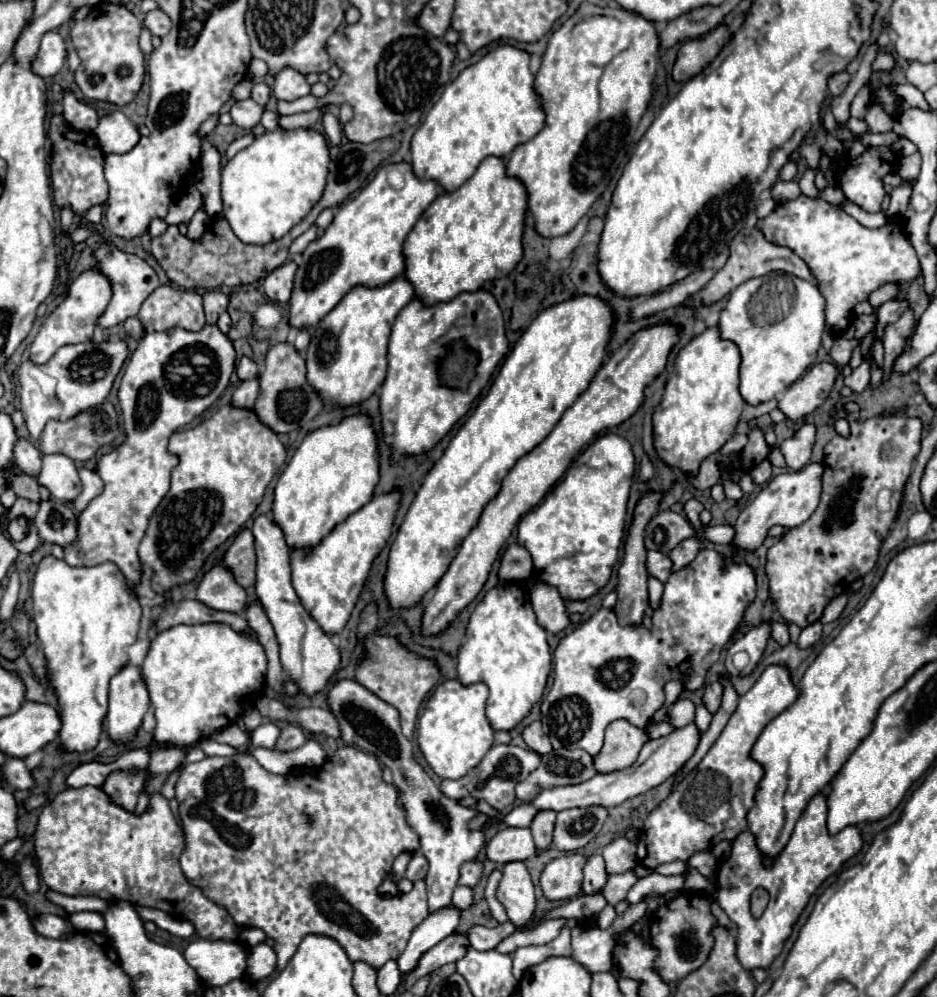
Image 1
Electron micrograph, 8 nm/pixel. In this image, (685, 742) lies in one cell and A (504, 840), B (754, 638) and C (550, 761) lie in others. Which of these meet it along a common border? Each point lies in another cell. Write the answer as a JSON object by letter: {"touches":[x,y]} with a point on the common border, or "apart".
{"A":{"touches":[518,827]},"B":"apart","C":{"touches":[555,787]}}

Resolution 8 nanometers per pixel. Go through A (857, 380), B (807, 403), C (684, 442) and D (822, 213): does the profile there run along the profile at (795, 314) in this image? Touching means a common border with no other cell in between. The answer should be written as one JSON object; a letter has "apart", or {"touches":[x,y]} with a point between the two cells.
{"A":"apart","B":{"touches":[798,378]},"C":{"touches":[740,362]},"D":{"touches":[824,303]}}

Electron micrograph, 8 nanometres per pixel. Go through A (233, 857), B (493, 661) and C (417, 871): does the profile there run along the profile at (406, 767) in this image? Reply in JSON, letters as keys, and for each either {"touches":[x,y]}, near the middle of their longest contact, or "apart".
{"A":{"touches":[405,815]},"B":"apart","C":{"touches":[426,861]}}

